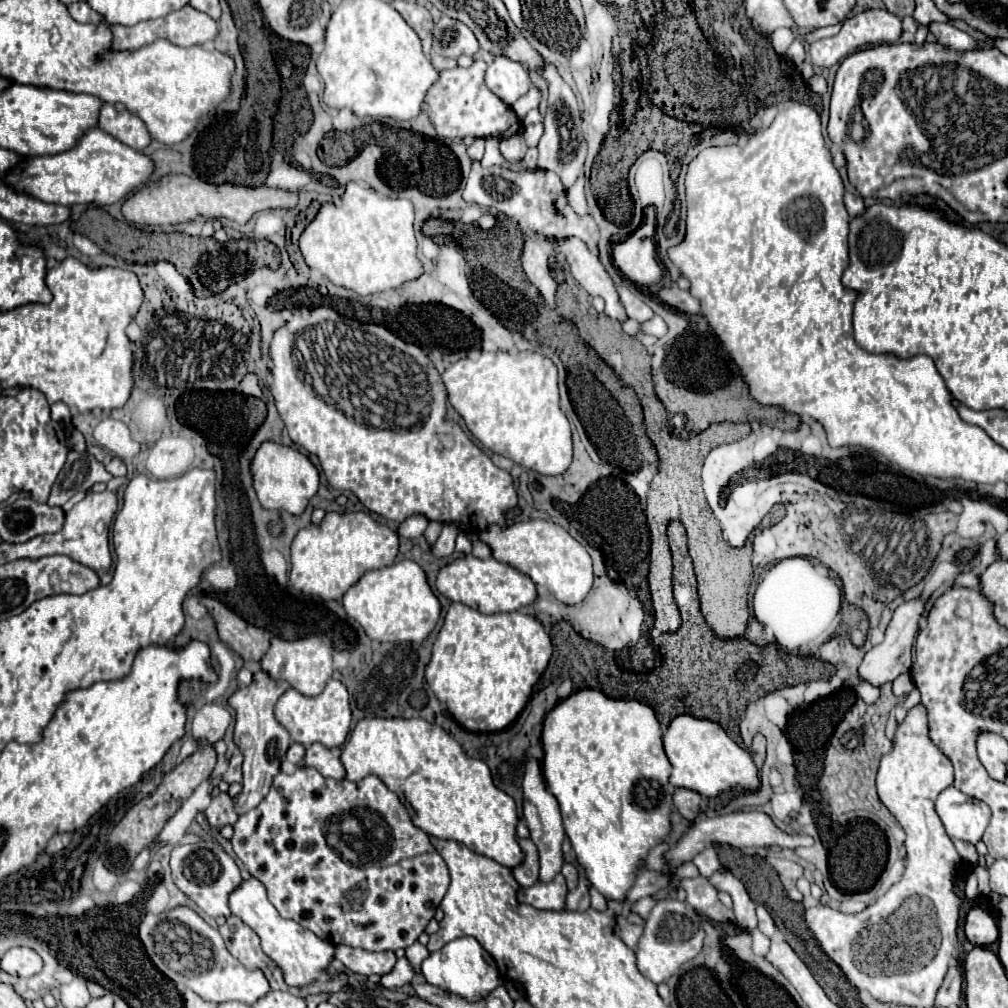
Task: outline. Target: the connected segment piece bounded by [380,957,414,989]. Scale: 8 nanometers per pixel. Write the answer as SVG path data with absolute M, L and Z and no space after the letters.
M402 957L402 959L396 961L396 965L394 965L394 969L390 973L384 973L380 977L380 983L390 983L390 989L394 989L394 987L408 985L412 979L414 979L414 971L408 965L406 957Z

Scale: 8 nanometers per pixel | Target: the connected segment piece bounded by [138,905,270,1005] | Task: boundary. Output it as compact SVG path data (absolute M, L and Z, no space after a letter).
M176 907L166 913L154 915L144 913L138 925L138 939L142 941L152 963L176 985L186 985L202 999L212 1003L222 1001L242 1001L246 1005L256 1003L270 991L270 985L262 971L248 971L238 959L234 959L218 931L218 927L208 925L190 907Z

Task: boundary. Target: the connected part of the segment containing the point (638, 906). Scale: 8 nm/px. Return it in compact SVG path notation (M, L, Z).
M651 896L642 898L633 906L631 911L637 913L644 920L646 920L656 902L657 901L654 900Z

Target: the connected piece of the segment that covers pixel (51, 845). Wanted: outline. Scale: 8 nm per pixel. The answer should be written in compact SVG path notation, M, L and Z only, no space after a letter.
M58 833L58 835L54 835L54 837L48 841L46 853L50 853L50 855L60 853L62 849L66 849L66 845L70 845L70 839L72 839L70 833Z

